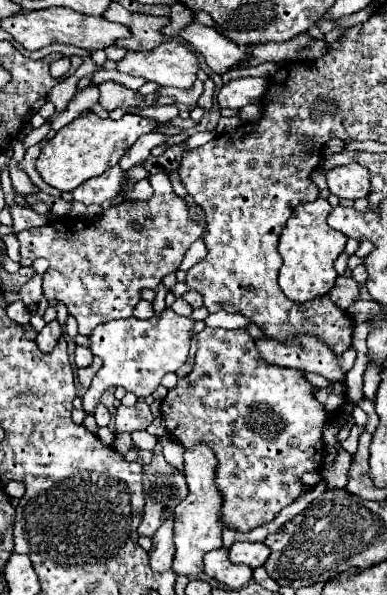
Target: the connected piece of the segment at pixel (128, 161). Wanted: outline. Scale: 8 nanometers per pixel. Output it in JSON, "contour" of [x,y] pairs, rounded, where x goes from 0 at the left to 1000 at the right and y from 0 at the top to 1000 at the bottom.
{"contour":[[[395,220],[395,224],[364,227],[364,230],[344,240],[344,247],[333,250],[333,257],[323,257],[323,261],[313,264],[307,281],[313,281],[318,287],[328,287],[333,281],[344,281],[344,277],[354,277],[354,274],[370,274],[370,271],[385,264],[390,250],[395,250],[401,244],[426,240],[432,234],[437,234],[437,227],[411,224],[411,220]]]}

